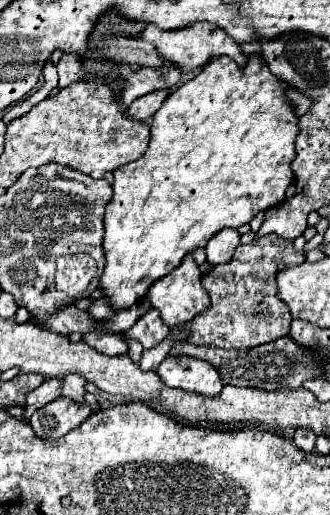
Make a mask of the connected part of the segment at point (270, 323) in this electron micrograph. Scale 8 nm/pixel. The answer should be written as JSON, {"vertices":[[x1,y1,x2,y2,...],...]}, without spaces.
{"vertices":[[276,233,254,239,248,245,238,245,230,263,212,267,212,271,202,279,202,285,208,289,212,299,210,309,200,313,200,317,194,317,188,325,174,327,172,331,188,329,190,337,186,341,216,345,222,349,252,349,288,335,292,321,288,307,280,303,280,307,270,307,274,315,268,315,268,299,276,297,276,271,286,265,300,265,305,260,304,253,296,251,292,241,276,237]]}

